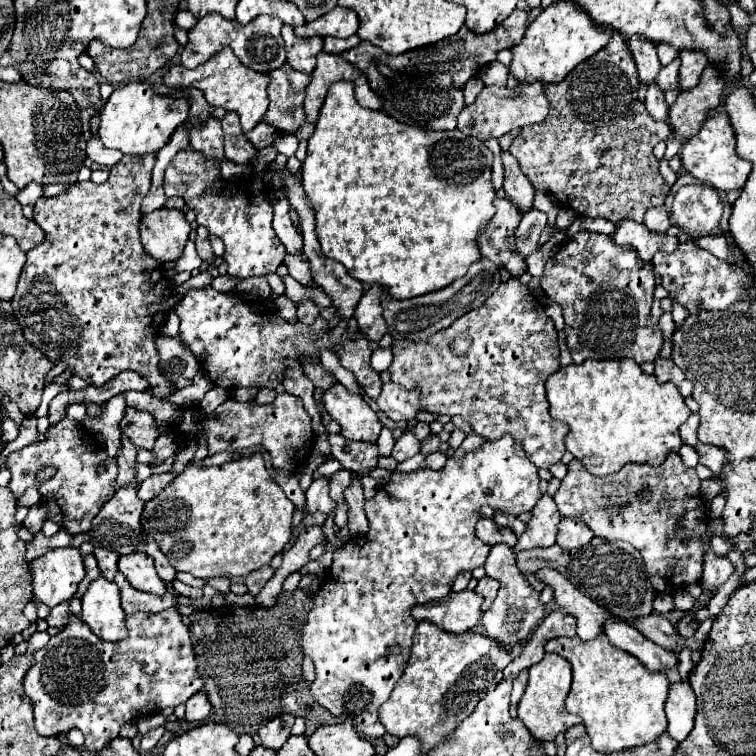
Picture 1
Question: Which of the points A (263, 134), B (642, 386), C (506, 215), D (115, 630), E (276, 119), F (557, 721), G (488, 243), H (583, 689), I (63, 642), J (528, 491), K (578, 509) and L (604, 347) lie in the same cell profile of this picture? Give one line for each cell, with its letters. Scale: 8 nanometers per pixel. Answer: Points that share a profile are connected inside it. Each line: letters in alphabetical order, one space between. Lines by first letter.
A
B
C G
D
E
F
H
I
J
K
L

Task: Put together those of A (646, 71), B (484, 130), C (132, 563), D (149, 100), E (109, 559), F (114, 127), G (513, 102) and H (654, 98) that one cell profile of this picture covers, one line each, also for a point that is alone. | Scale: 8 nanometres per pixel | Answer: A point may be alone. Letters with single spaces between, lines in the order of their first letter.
A
B G
C
D F
E
H

